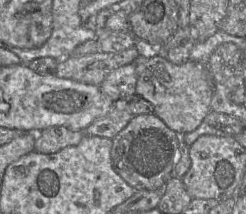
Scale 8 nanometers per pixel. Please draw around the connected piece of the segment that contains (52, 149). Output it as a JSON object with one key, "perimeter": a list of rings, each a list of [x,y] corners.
{"perimeter":[[[65,126],[49,127],[35,134],[35,151],[54,154],[68,146],[78,145],[85,135],[84,131],[72,131]]]}

